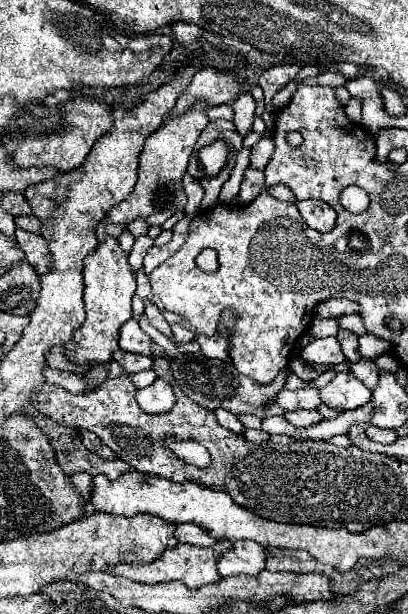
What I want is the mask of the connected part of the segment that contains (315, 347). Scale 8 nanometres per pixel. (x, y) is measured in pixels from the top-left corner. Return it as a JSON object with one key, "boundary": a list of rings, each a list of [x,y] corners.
{"boundary":[[[337,337],[313,339],[307,347],[303,347],[297,353],[297,357],[303,359],[305,363],[315,363],[315,365],[337,365],[345,361],[345,355],[341,351]]]}

